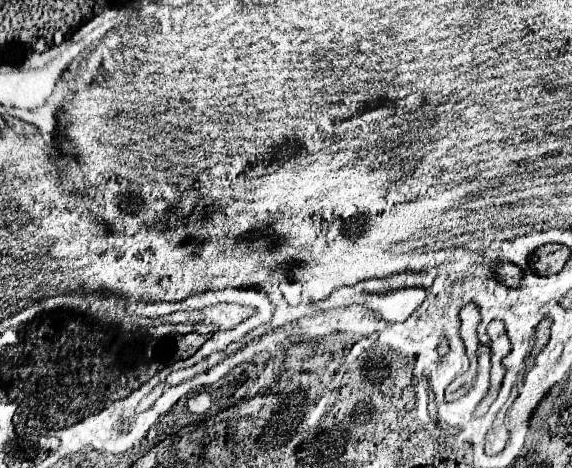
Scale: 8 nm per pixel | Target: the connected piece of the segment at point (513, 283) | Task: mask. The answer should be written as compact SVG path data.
M504 263L500 265L500 269L496 271L496 277L506 283L508 287L518 287L520 281L522 281L522 269L518 265L512 265L512 263Z

